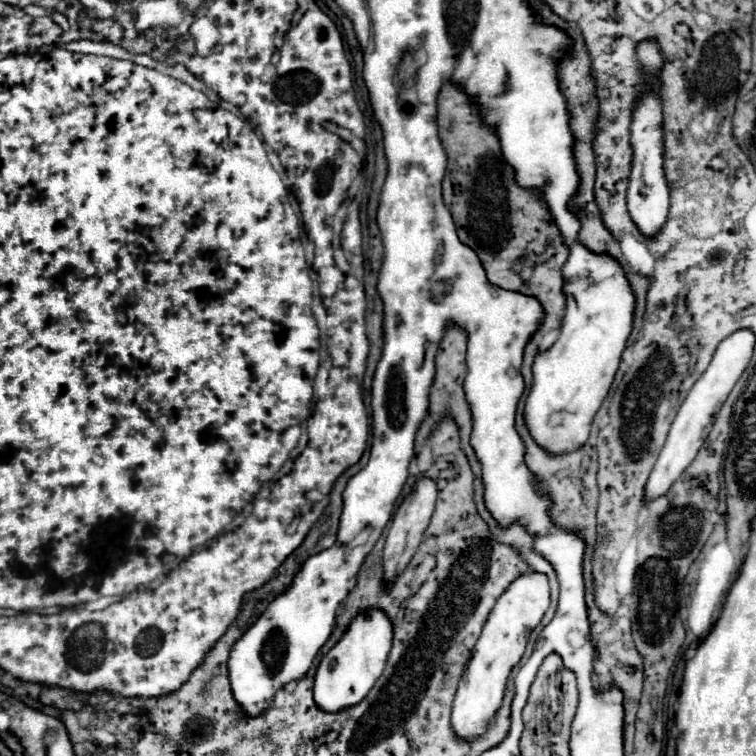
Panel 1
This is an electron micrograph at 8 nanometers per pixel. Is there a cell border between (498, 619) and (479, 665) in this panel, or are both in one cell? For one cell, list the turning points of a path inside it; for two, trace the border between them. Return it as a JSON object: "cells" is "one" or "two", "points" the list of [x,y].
{"cells":"one","points":[[489,642]]}

